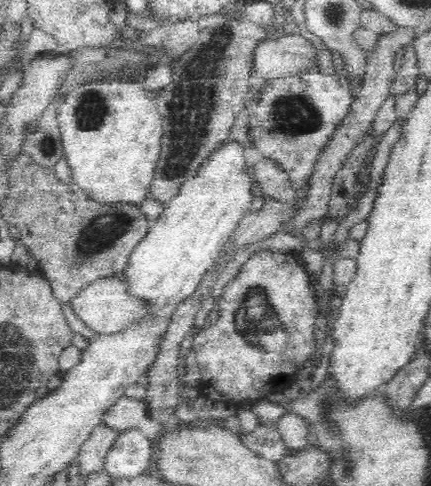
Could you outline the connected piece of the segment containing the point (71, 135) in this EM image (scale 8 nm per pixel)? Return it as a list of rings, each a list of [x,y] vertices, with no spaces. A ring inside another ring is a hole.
[[[97,80],[78,85],[58,101],[63,152],[71,167],[71,176],[89,196],[106,203],[143,203],[148,185],[161,153],[162,119],[154,97],[141,81]]]

